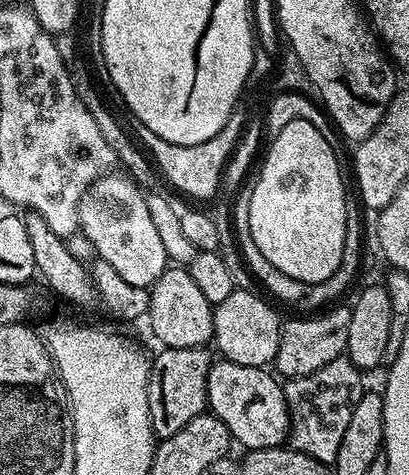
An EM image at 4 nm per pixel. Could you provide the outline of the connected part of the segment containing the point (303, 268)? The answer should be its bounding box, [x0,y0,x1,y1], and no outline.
[247,121,346,285]

